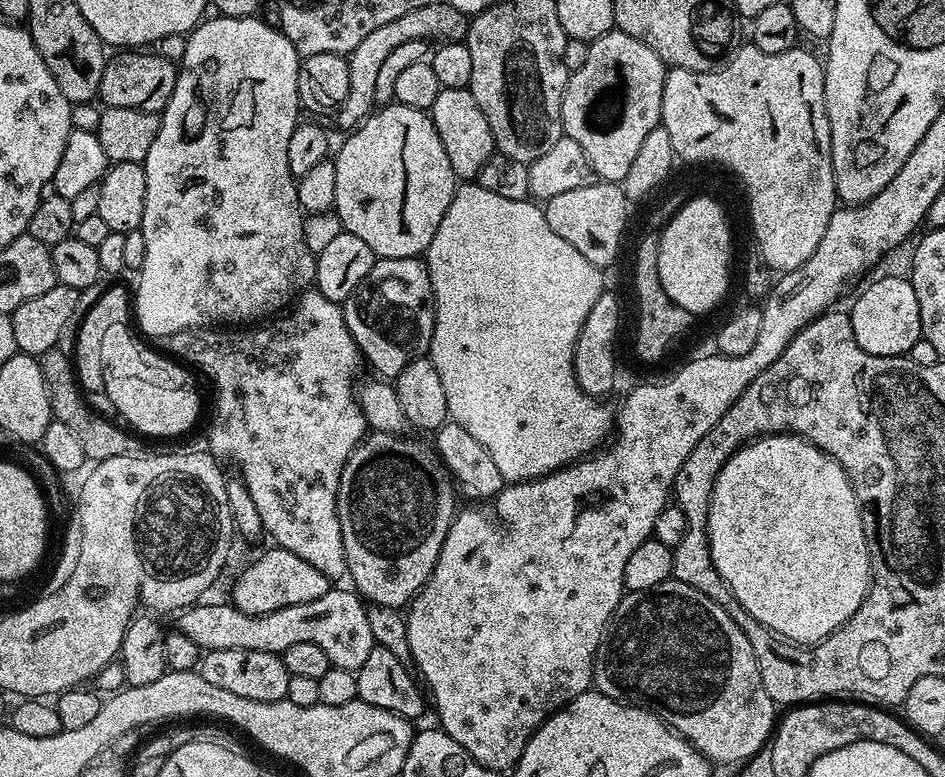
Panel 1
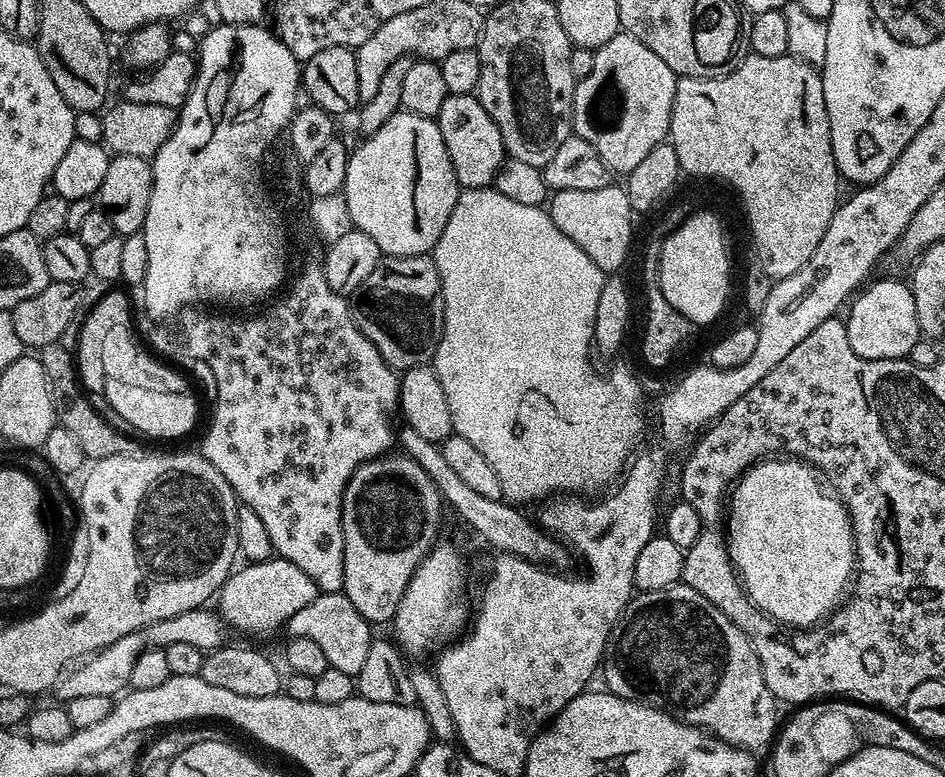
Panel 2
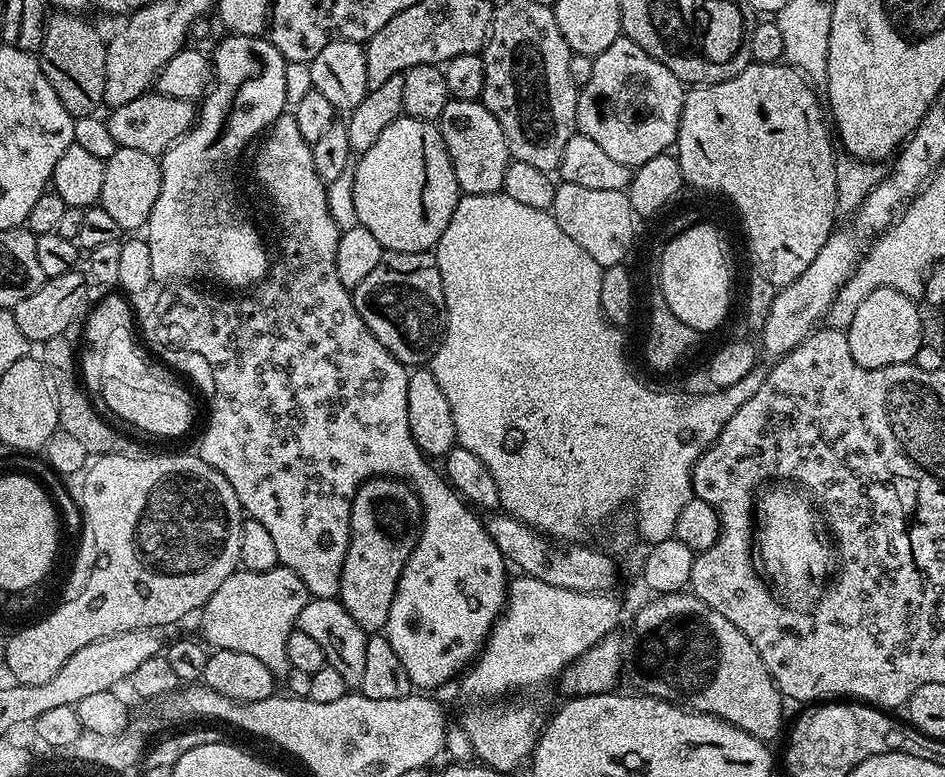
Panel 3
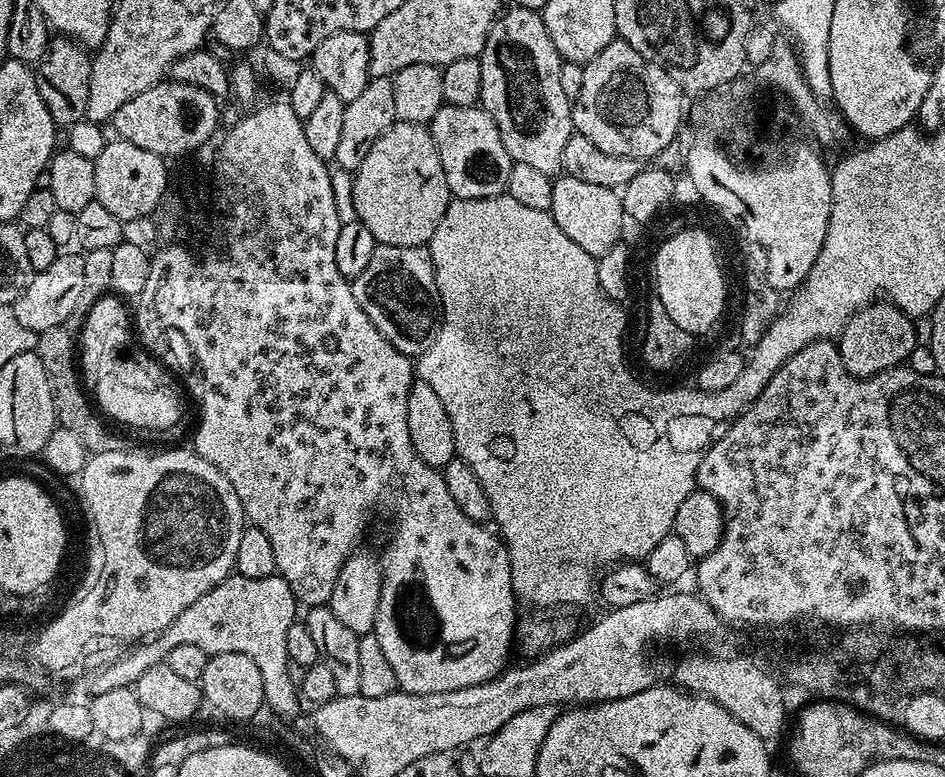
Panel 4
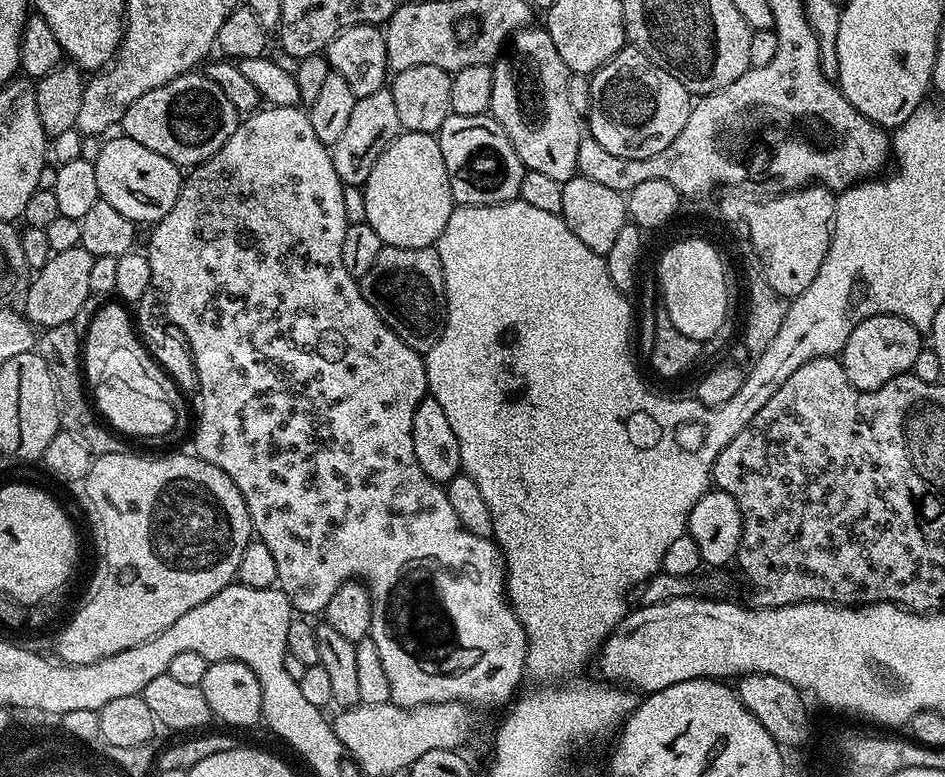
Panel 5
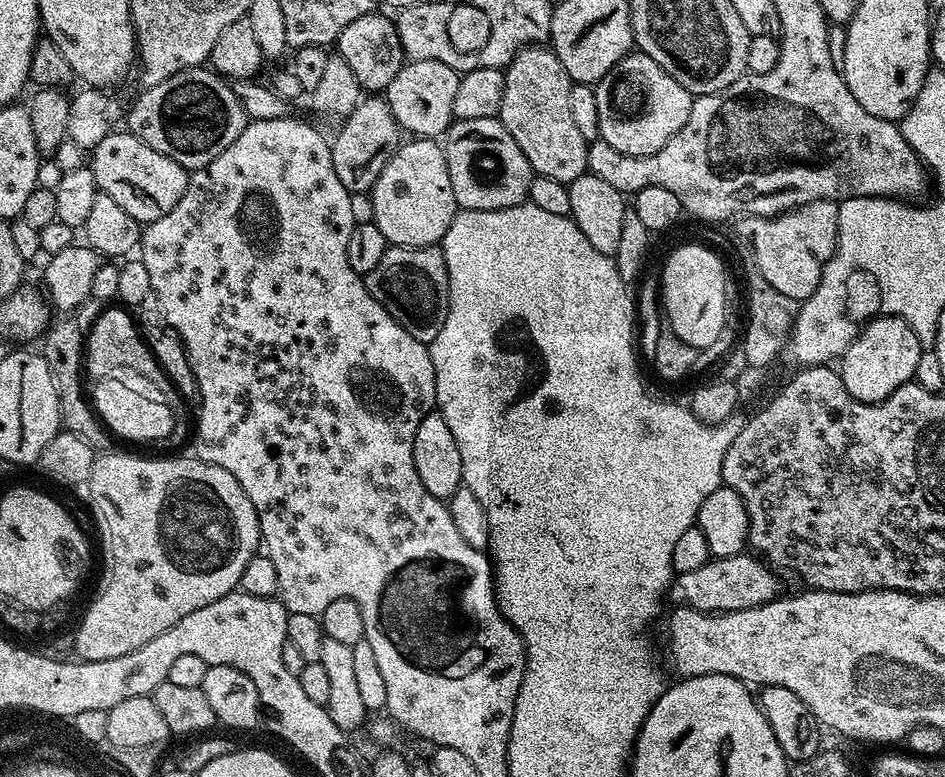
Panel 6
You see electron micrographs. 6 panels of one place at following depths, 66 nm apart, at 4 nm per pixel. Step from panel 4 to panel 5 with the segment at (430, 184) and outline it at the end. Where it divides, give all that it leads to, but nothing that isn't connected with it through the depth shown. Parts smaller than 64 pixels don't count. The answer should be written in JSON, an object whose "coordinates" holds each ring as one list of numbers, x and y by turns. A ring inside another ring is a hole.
{"coordinates":[[401,131,396,141,378,158,378,162,374,162,370,178,362,185,363,192,363,219,372,227,374,234,378,234,381,245,390,248,433,247,440,239,454,207,450,178,446,174,446,162,442,162,439,139,430,132]]}

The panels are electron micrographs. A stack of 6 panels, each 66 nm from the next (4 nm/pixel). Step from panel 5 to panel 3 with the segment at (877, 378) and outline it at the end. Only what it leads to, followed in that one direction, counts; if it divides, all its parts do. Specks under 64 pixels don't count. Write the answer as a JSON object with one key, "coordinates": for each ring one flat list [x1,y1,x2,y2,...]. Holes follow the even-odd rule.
{"coordinates":[[879,288,854,310,854,318,848,323,848,345,852,360,863,368,881,368,915,361,921,344,925,343,924,324,920,321,917,301,893,288]]}

